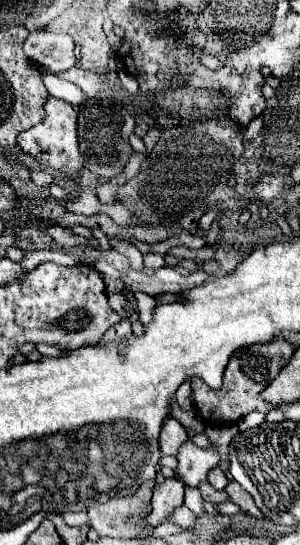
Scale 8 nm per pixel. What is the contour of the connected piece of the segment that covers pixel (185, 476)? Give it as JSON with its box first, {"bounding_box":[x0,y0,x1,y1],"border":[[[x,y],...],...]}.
{"bounding_box":[177,424,238,486],"border":[[[218,424],[218,429],[224,431],[224,455],[213,448],[197,448],[191,440],[187,440],[177,454],[177,478],[183,480],[185,486],[197,486],[199,482],[207,480],[207,472],[219,466],[221,460],[229,459],[229,445],[233,436],[238,433],[237,424]]]}

